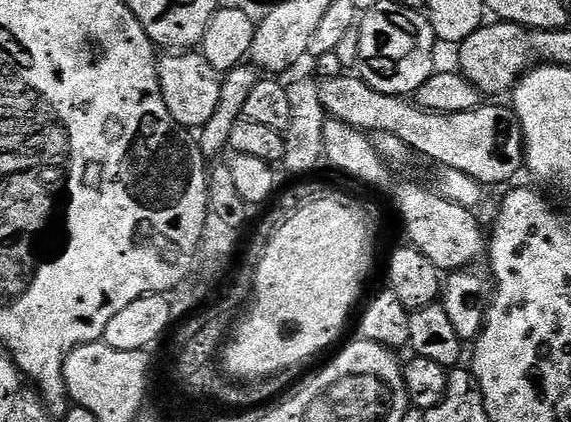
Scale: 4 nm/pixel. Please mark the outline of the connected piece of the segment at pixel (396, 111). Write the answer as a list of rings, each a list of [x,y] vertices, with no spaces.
[[[343,73],[337,79],[326,79],[320,84],[321,100],[325,106],[326,116],[338,119],[341,123],[351,125],[356,131],[372,133],[391,133],[399,137],[408,145],[410,152],[426,155],[429,159],[441,163],[442,168],[450,167],[467,174],[482,185],[488,183],[505,183],[517,175],[517,170],[522,170],[525,161],[525,138],[517,120],[517,114],[508,106],[488,107],[482,105],[474,111],[451,113],[450,115],[436,115],[433,111],[424,111],[416,102],[405,97],[379,93],[366,85],[364,79],[354,77],[352,74]]]

